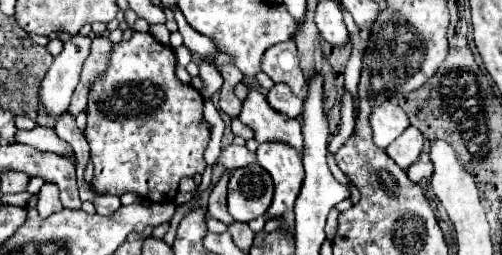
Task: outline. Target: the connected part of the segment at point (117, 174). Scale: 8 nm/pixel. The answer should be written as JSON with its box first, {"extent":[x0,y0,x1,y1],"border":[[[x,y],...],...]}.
{"extent":[84,32,210,202],"border":[[[132,32],[128,40],[114,44],[108,70],[92,84],[88,96],[88,124],[84,130],[94,164],[92,190],[98,196],[122,196],[132,192],[150,202],[174,202],[180,180],[204,172],[204,150],[210,140],[210,128],[202,116],[204,98],[190,84],[180,82],[174,68],[174,50],[160,44],[150,32]]]}

